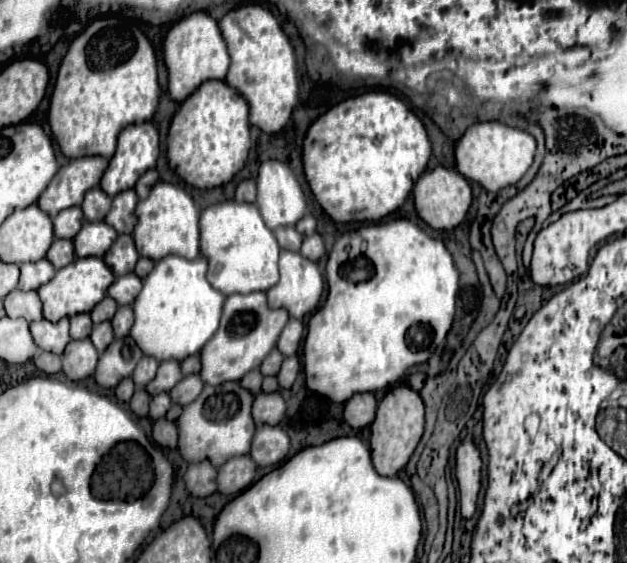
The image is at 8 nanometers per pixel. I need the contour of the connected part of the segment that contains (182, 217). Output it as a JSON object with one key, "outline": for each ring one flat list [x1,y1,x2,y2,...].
{"outline":[[158,182,146,200,140,200,136,206,138,224,132,232,138,254,154,262,162,260,166,254,178,254,184,258,198,258,200,240,198,240,198,218,200,212,194,206,192,196,176,184]]}

